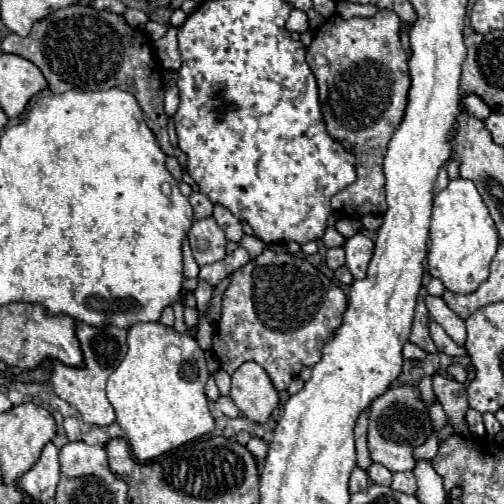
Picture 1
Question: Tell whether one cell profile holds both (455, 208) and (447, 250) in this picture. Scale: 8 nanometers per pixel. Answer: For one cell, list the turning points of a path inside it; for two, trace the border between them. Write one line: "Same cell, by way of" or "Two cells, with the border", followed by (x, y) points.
Same cell, by way of (454, 227)

